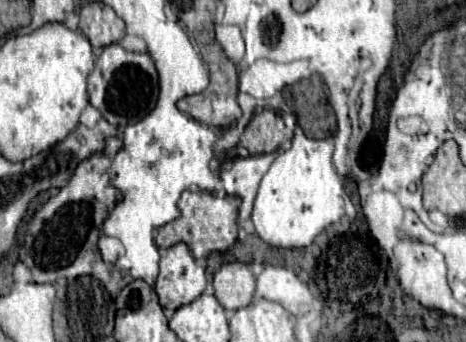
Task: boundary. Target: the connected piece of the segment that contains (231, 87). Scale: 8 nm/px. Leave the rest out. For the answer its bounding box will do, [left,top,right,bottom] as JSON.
[183,45,241,127]

